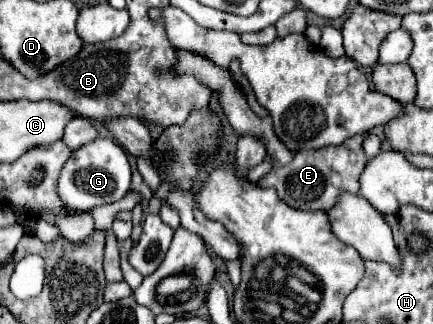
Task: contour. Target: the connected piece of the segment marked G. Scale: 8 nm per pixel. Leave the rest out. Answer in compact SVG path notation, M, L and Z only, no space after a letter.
M96 138L72 152L68 164L60 172L58 194L70 208L90 210L94 206L112 204L124 198L130 192L130 180L130 162L122 146L112 138Z

